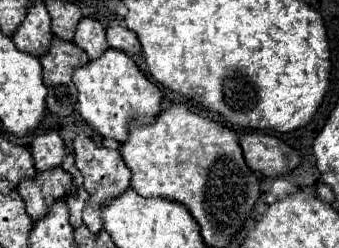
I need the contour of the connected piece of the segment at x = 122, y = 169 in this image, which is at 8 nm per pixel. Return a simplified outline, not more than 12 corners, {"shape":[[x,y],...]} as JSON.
{"shape":[[87,134],[73,140],[89,194],[83,222],[101,230],[101,206],[129,188],[119,150]]}

